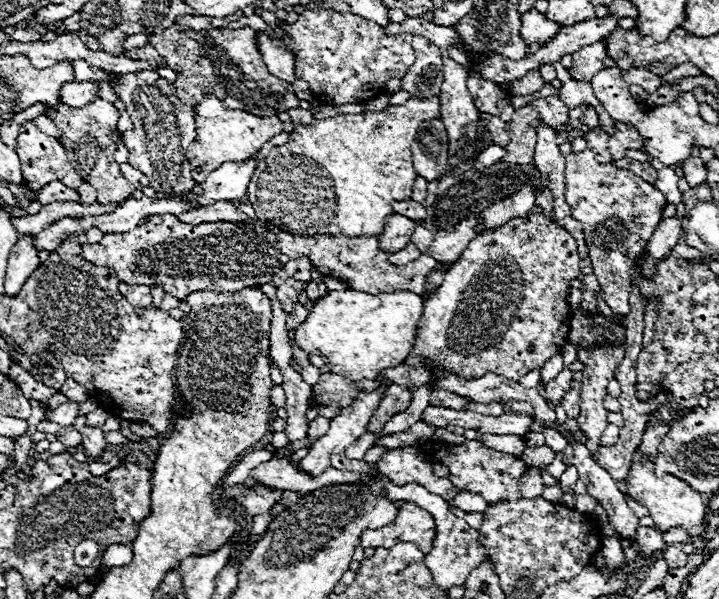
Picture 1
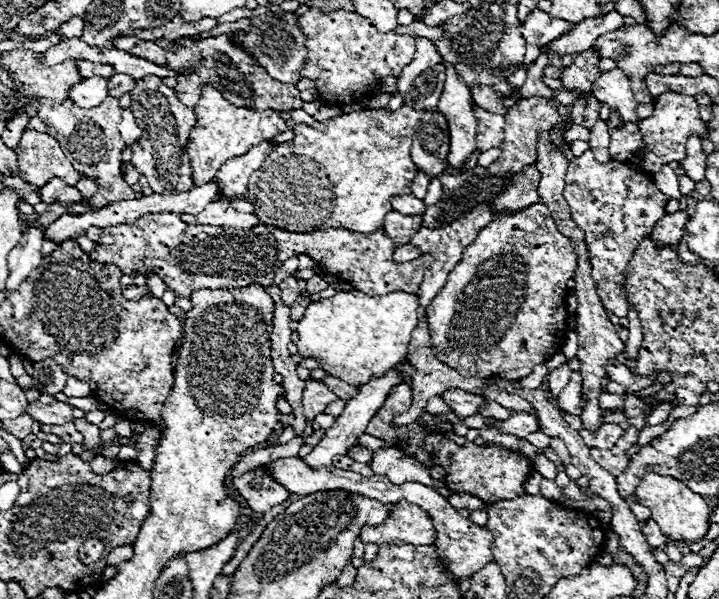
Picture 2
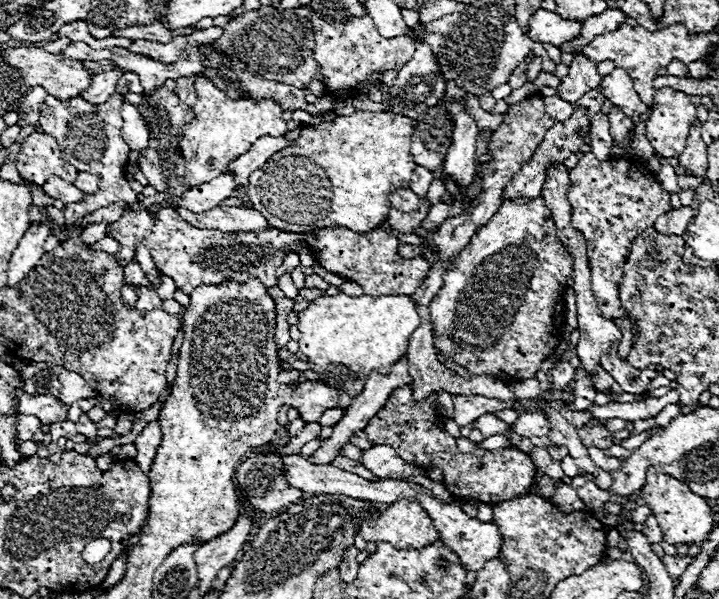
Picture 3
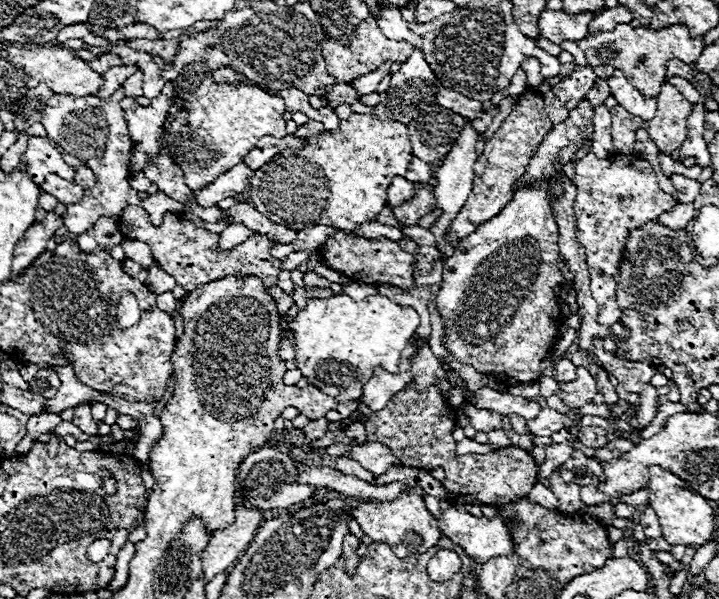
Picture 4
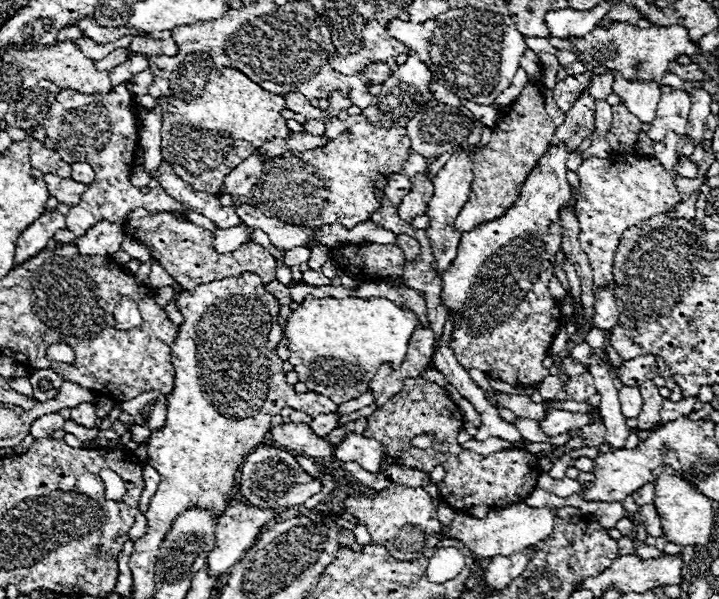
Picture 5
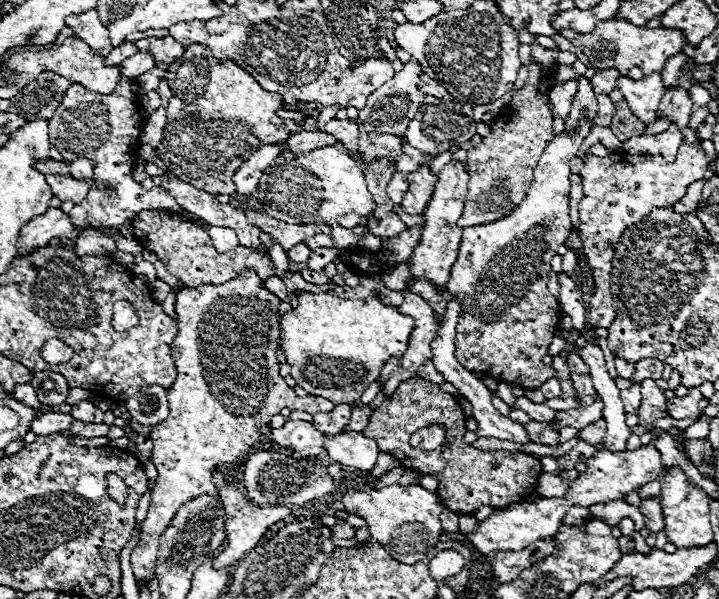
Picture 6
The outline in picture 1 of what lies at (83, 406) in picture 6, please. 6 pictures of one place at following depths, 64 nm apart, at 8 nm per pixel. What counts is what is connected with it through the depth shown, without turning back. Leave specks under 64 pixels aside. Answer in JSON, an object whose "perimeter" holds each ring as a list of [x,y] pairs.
{"perimeter":[[[78,416],[74,426],[82,434],[82,448],[86,450],[86,454],[92,456],[92,458],[98,458],[106,450],[106,446],[108,446],[106,440],[104,440],[102,428],[86,426],[86,416]]]}

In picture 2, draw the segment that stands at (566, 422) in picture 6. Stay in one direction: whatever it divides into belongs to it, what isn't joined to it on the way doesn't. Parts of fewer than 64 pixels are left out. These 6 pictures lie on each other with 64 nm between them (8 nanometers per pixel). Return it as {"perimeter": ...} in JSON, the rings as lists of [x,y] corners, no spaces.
{"perimeter":[[[514,412],[508,420],[496,422],[502,432],[508,432],[518,438],[526,438],[532,432],[540,432],[540,422],[534,412]]]}

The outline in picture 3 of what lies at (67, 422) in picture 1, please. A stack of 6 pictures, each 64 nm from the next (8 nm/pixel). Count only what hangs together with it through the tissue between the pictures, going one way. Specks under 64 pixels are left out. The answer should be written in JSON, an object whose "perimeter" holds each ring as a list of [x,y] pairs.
{"perimeter":[[[18,388],[14,392],[14,402],[18,404],[20,414],[40,416],[40,420],[48,420],[48,424],[66,420],[68,406],[62,406],[54,396],[42,396],[42,394],[30,396],[22,388]]]}

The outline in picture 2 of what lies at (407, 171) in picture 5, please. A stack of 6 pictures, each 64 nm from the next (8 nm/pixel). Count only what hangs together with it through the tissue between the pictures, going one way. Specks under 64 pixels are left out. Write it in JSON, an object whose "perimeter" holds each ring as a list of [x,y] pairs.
{"perimeter":[[[418,170],[418,172],[416,172],[416,176],[414,176],[414,180],[412,180],[412,194],[414,194],[416,198],[420,198],[420,200],[422,200],[422,198],[426,196],[428,184],[430,184],[430,176]]]}

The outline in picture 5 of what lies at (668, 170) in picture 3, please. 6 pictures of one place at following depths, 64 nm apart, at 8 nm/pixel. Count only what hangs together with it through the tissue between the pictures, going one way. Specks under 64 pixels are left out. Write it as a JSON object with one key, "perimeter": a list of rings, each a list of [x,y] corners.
{"perimeter":[[[668,132],[662,142],[654,142],[654,146],[652,146],[654,156],[660,156],[660,162],[664,162],[664,168],[672,168],[676,164],[676,160],[678,160],[676,146],[678,146],[676,132]]]}

